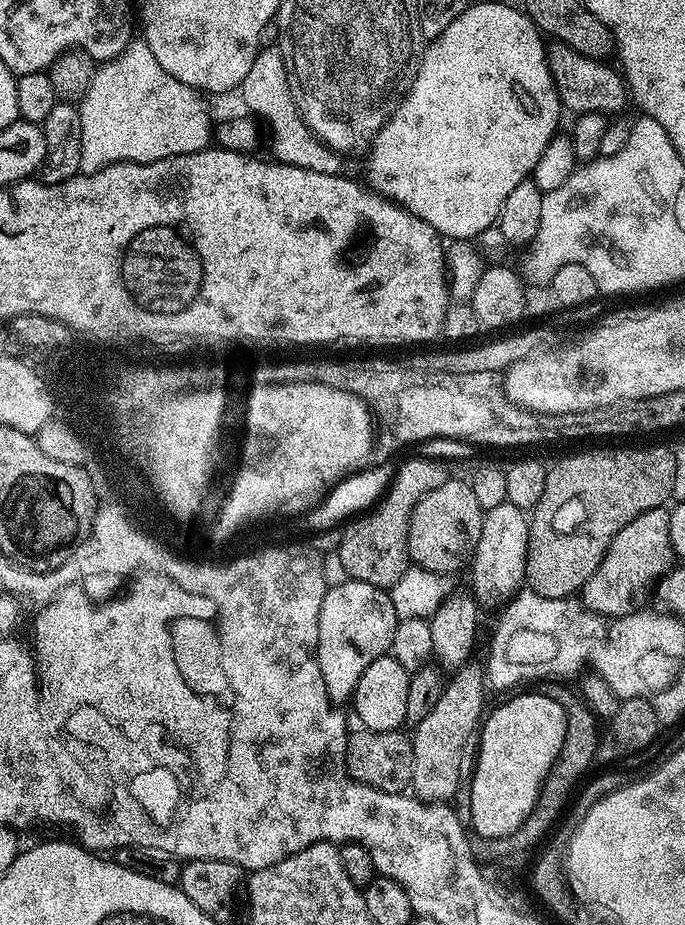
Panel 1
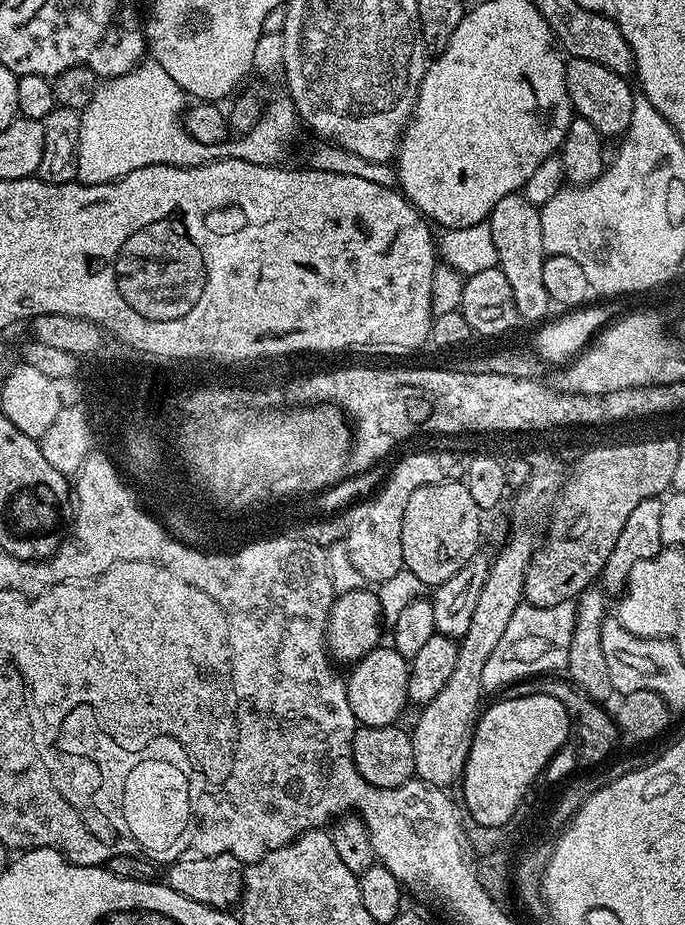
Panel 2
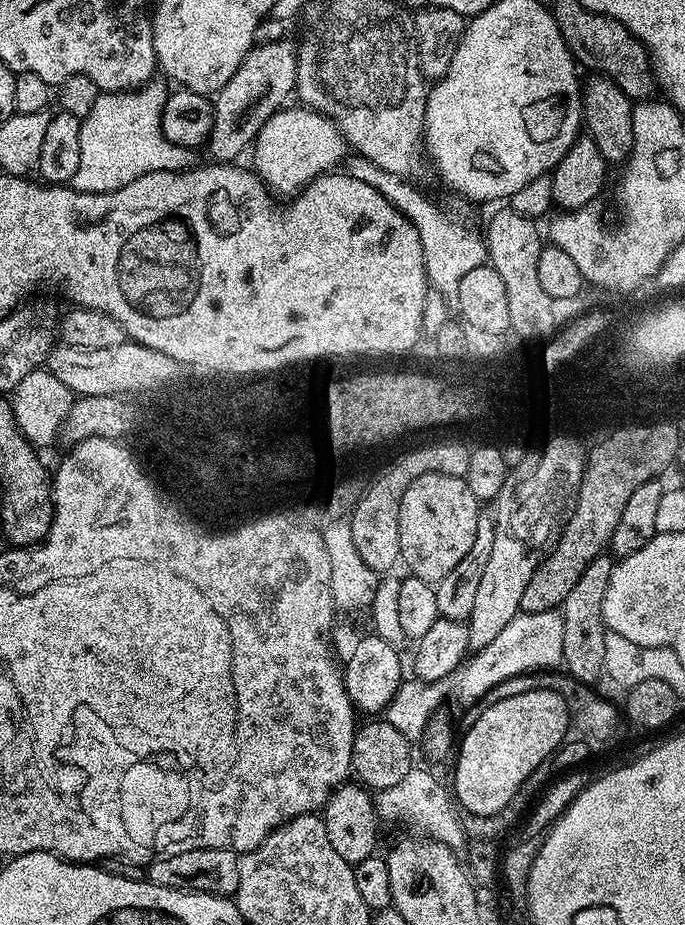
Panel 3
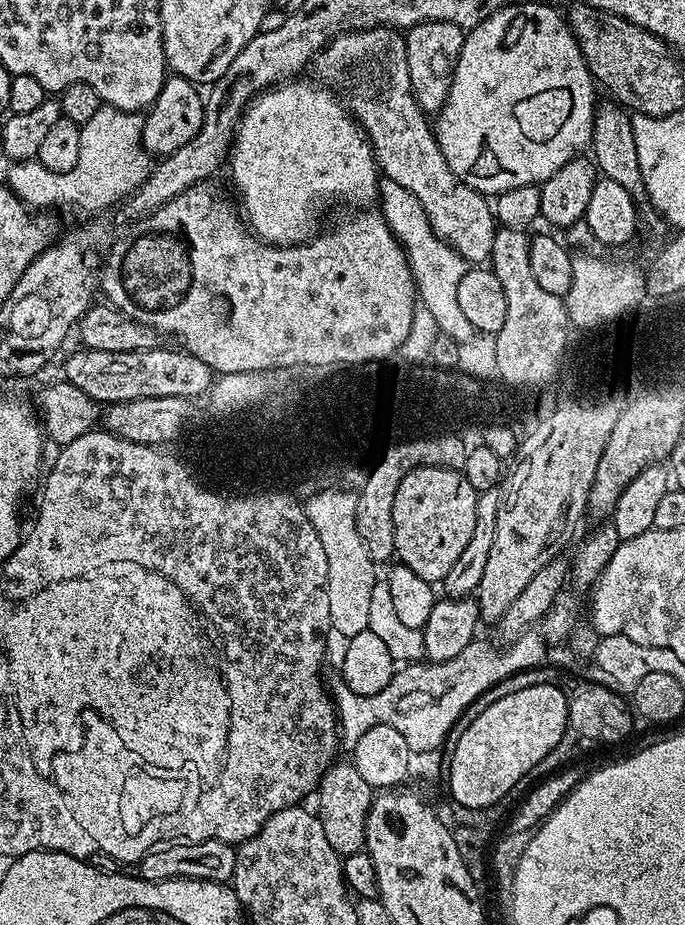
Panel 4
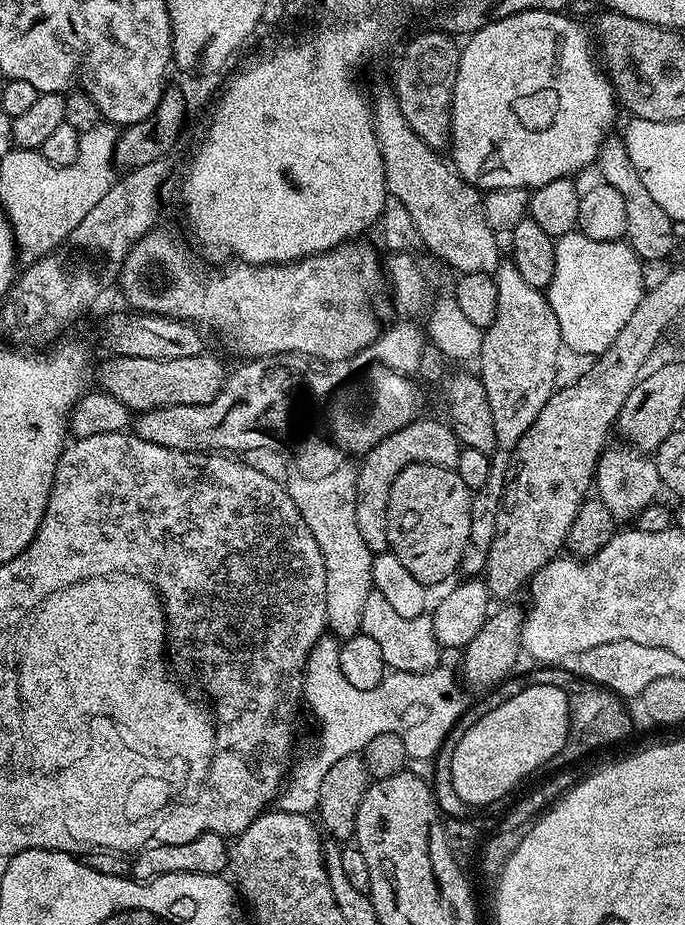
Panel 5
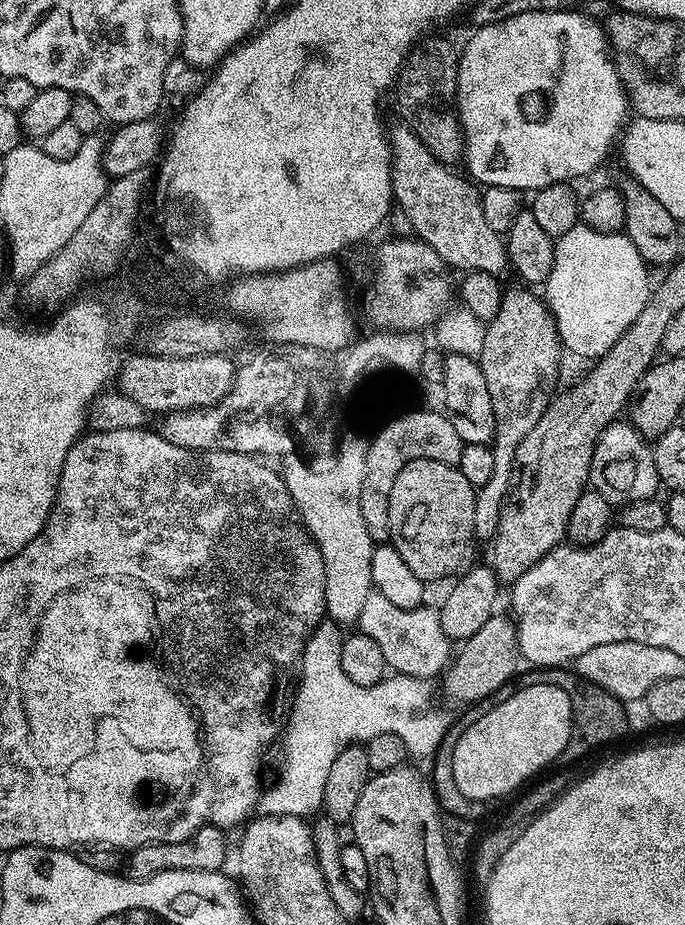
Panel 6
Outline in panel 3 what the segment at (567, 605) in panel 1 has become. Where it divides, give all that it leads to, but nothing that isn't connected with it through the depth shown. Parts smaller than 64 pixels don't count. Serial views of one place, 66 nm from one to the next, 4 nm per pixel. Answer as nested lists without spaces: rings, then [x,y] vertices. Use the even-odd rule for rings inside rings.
[[[520,611],[507,624],[506,630],[502,630],[502,634],[494,638],[494,642],[484,648],[475,649],[467,657],[455,678],[429,681],[419,678],[405,679],[388,704],[386,718],[390,726],[394,726],[394,730],[398,730],[398,734],[402,734],[409,742],[419,741],[432,717],[443,709],[440,707],[451,692],[456,692],[460,700],[480,700],[491,688],[499,689],[500,684],[510,678],[555,669],[563,658],[562,640],[563,618],[559,611]]]

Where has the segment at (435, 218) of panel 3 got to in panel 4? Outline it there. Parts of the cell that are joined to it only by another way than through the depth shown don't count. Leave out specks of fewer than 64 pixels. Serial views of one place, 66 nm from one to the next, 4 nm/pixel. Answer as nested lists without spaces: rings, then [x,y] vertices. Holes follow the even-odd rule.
[[[384,176],[377,181],[377,195],[379,211],[407,254],[421,305],[433,315],[441,335],[459,344],[470,341],[476,331],[467,321],[466,314],[463,314],[458,303],[458,283],[462,282],[462,275],[470,267],[468,262],[444,240],[433,234],[429,219],[426,218],[426,210],[422,209],[422,204],[410,190],[403,189],[398,182]]]

